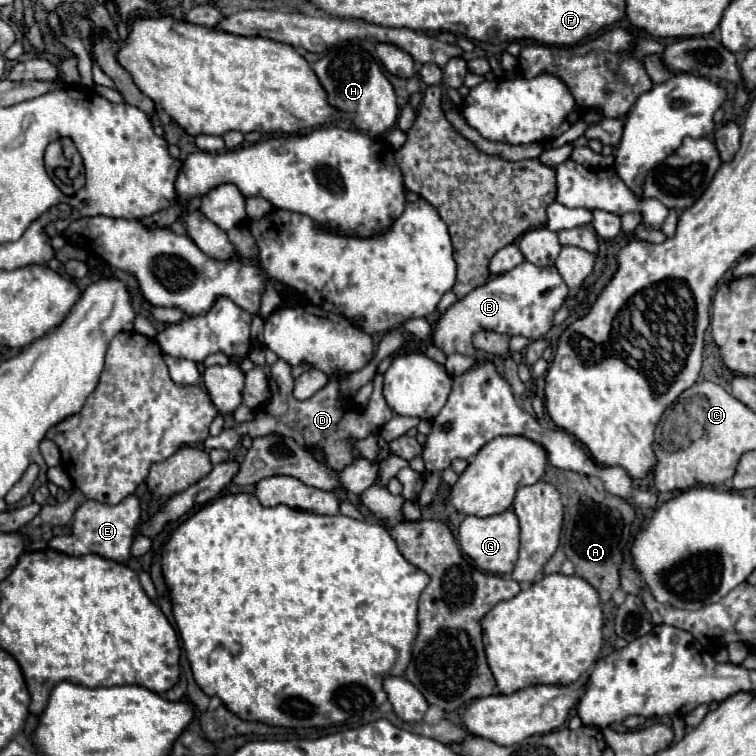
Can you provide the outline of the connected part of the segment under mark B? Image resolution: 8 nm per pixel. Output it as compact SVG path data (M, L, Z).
M523 262L505 274L493 276L487 284L455 302L433 330L433 346L445 354L459 352L465 356L475 356L471 338L477 330L495 330L509 336L519 334L529 340L537 340L549 332L553 326L553 316L563 306L567 296L569 288L555 266L535 266L531 262Z

